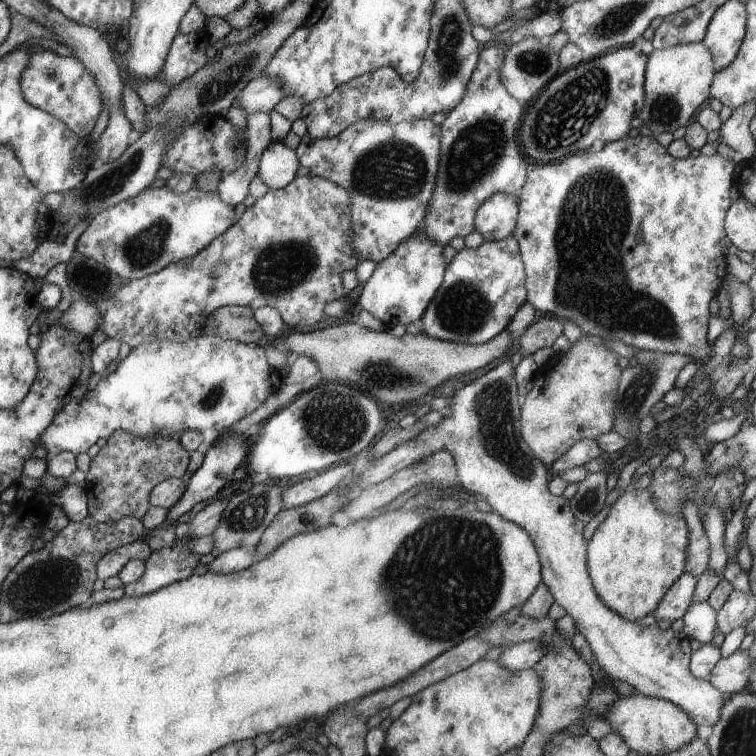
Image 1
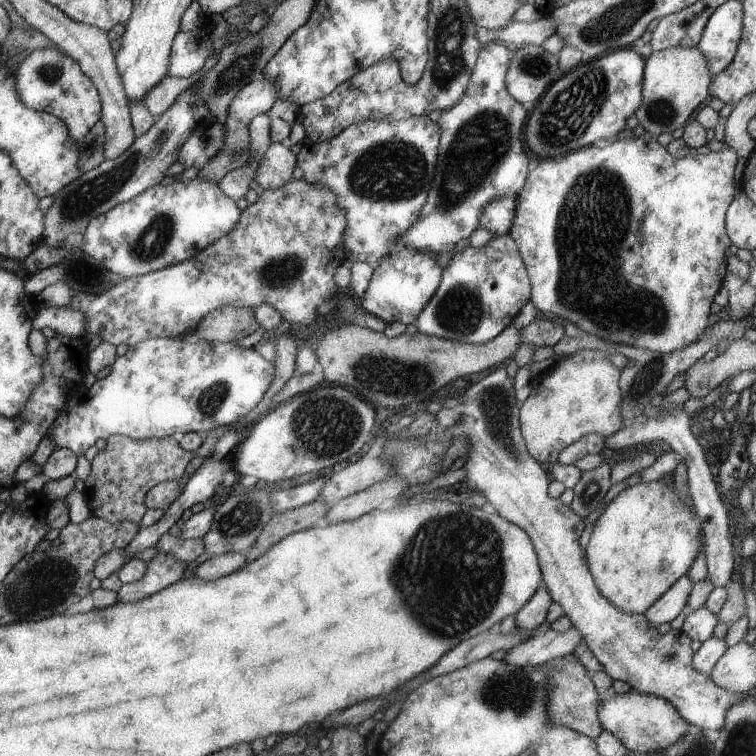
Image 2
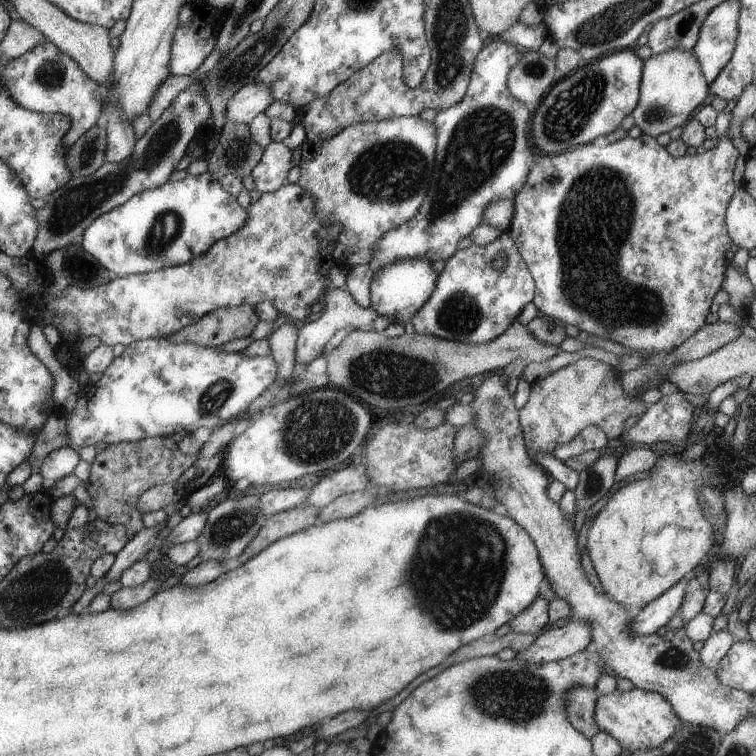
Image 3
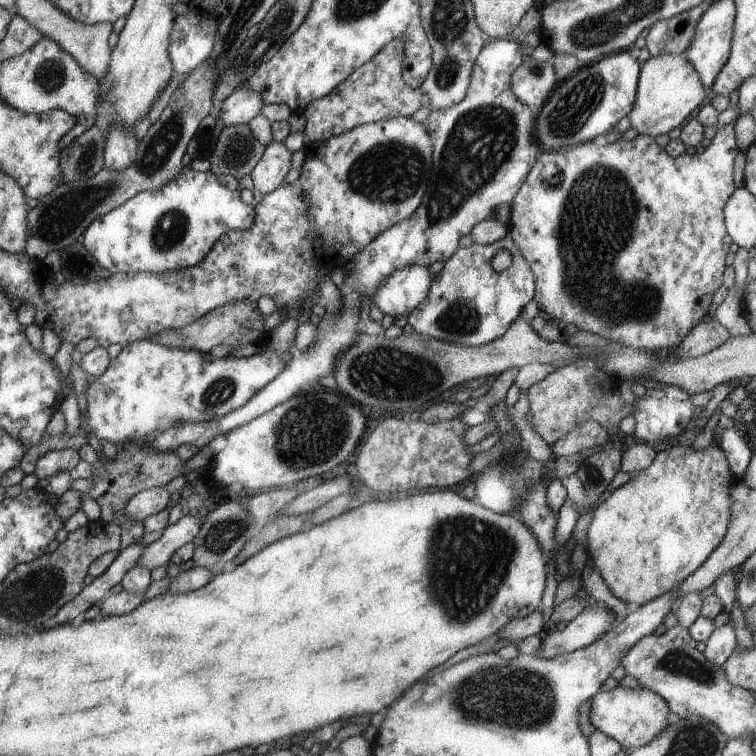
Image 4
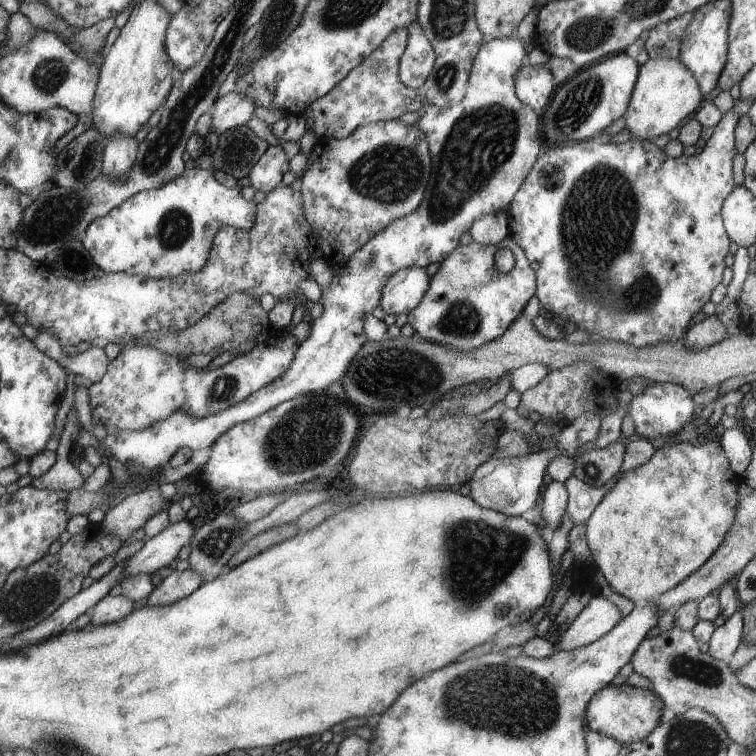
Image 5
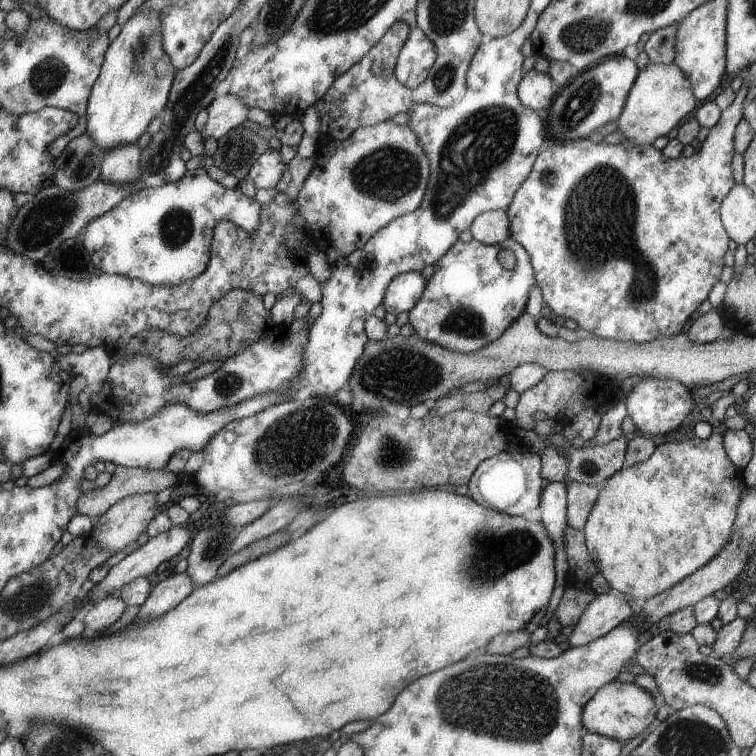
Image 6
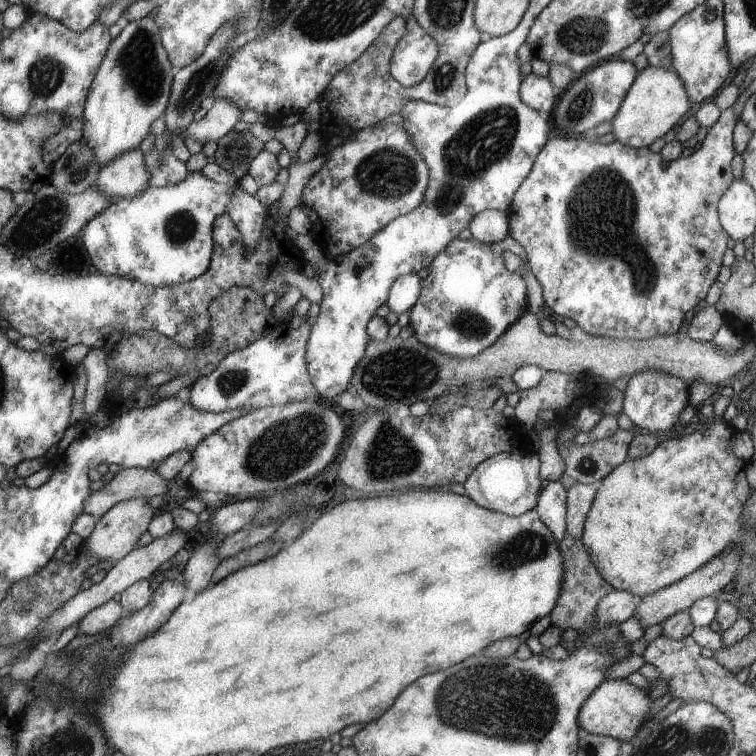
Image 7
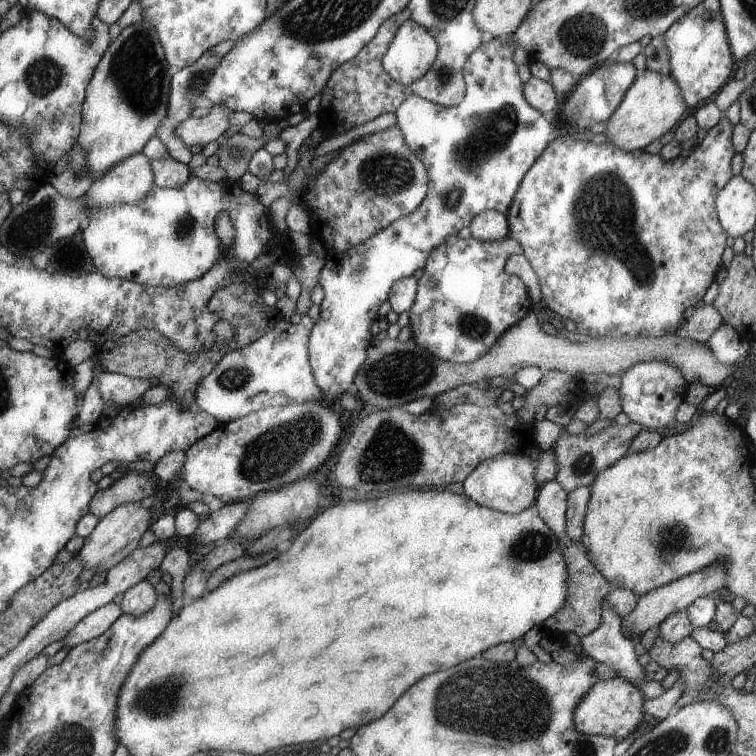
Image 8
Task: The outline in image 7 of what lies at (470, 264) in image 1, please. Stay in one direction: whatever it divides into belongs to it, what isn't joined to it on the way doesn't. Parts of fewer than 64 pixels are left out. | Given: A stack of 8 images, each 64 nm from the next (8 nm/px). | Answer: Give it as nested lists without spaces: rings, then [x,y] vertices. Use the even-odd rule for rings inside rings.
[[[508,235],[498,244],[484,244],[476,239],[457,238],[446,251],[440,252],[432,264],[430,272],[422,280],[422,292],[416,304],[410,309],[409,324],[414,328],[414,336],[428,348],[456,358],[474,358],[491,347],[523,314],[528,311],[528,292],[522,270],[506,270],[504,252],[525,256],[526,249]]]

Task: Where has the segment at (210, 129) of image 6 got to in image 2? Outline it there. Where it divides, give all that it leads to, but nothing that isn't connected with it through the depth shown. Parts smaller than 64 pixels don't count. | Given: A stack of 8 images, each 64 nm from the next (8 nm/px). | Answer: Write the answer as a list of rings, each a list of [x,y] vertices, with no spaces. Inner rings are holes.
[[[263,77],[259,81],[247,84],[235,96],[229,114],[248,124],[255,116],[267,113],[276,100],[278,100],[276,84]]]

